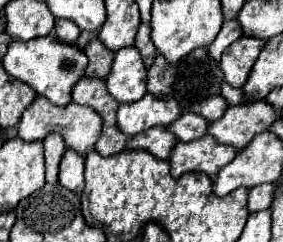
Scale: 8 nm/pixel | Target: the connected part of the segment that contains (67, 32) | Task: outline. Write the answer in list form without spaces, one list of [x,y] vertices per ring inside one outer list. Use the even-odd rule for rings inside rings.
[[[60,18],[60,20],[56,20],[54,34],[58,36],[60,42],[74,44],[76,38],[78,38],[78,34],[80,34],[80,28],[78,28],[74,22],[70,22],[70,20],[66,20],[66,18]]]

